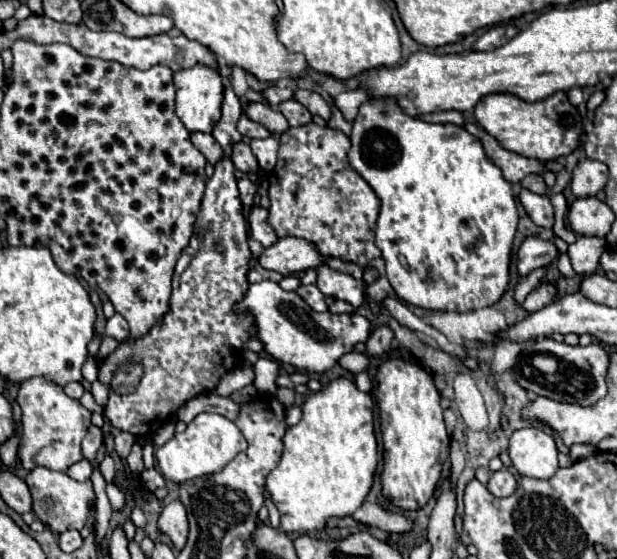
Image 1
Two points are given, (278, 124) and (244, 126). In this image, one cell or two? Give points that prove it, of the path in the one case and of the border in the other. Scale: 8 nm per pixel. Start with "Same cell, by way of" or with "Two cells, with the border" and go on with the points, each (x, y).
Two cells, with the border (245, 114), (252, 121), (256, 121), (256, 123), (260, 123), (260, 125), (268, 129), (271, 136)

